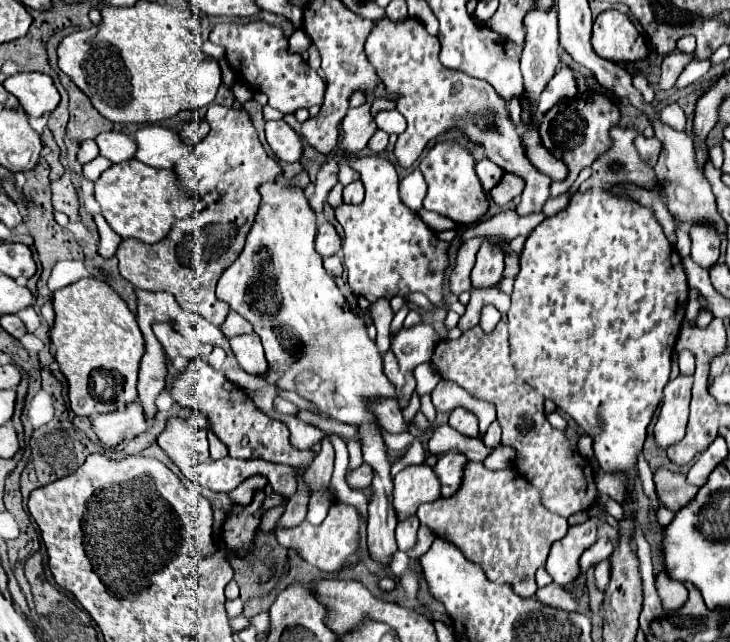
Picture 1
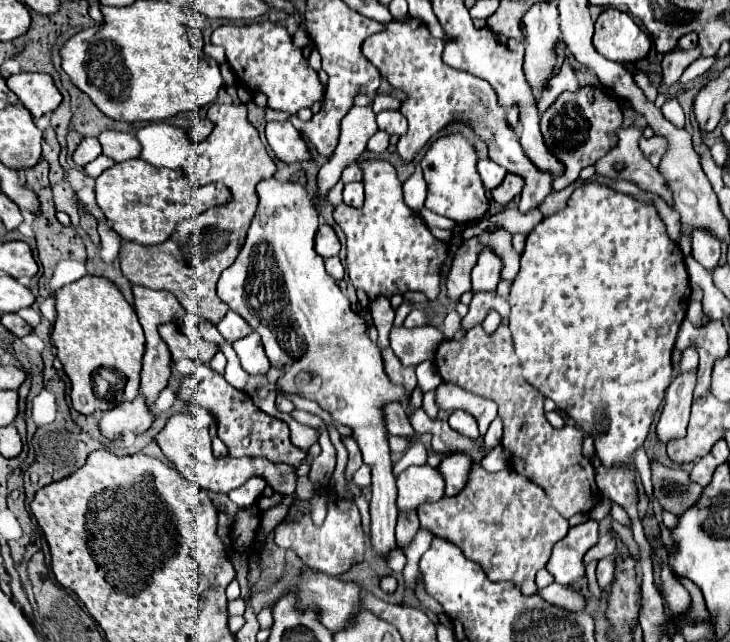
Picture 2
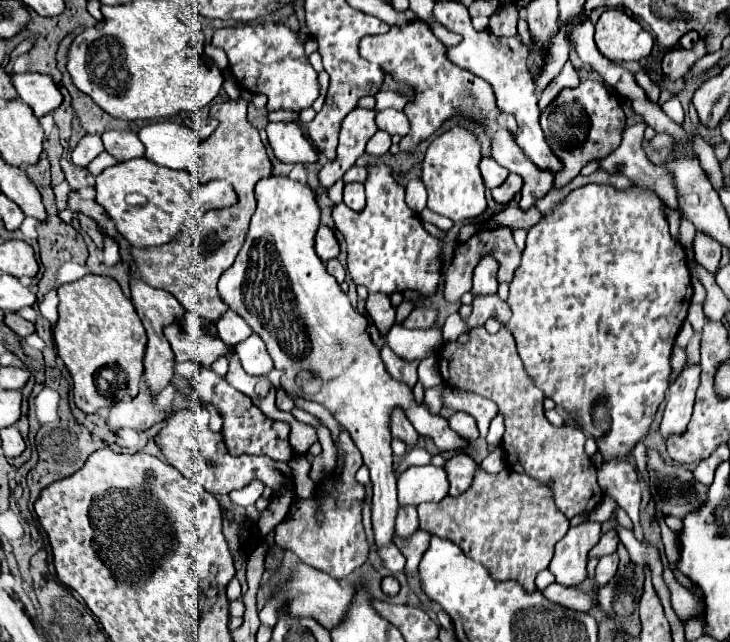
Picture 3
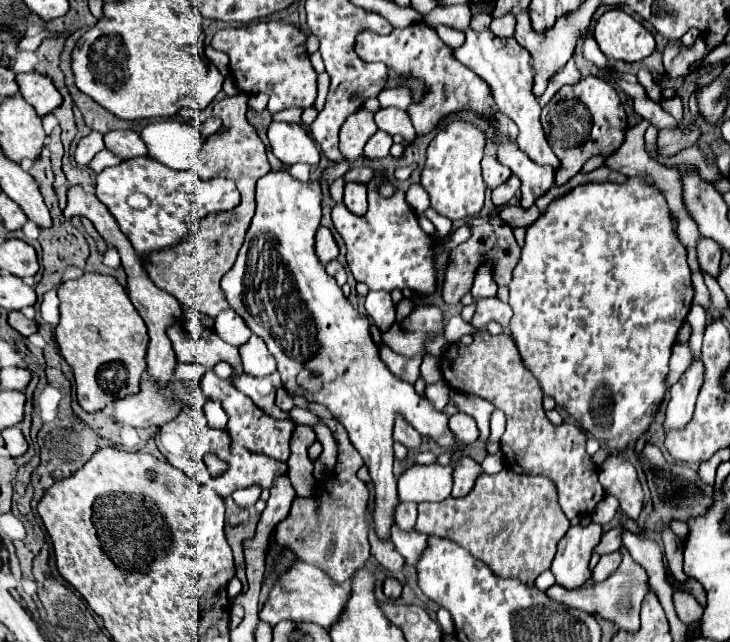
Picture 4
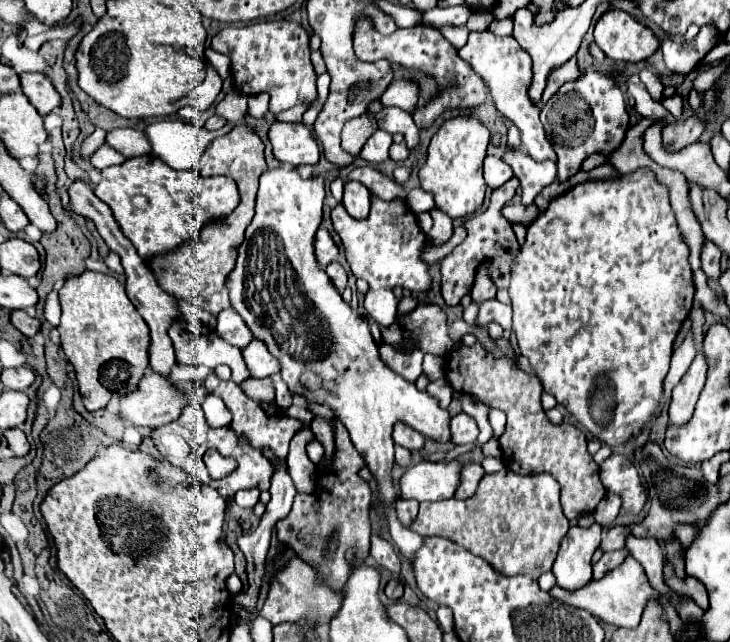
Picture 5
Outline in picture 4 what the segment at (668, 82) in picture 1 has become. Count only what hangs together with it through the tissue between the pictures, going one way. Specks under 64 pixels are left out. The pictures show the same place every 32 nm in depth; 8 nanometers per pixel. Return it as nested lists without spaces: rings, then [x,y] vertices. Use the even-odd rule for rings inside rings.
[[[700,36],[692,46],[682,44],[668,44],[664,50],[664,68],[666,74],[672,78],[686,76],[692,72],[698,60],[702,60],[708,54],[708,44],[704,42],[704,36]]]

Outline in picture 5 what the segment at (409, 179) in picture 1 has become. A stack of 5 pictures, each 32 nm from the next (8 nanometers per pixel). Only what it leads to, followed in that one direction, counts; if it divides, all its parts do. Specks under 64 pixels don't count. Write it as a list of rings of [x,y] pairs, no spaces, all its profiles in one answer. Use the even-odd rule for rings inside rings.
[[[418,186],[418,188],[412,188],[412,190],[408,192],[406,202],[408,202],[408,208],[412,208],[412,212],[416,212],[416,214],[428,212],[428,210],[434,208],[434,204],[432,204],[432,194],[426,192],[426,190],[422,190],[420,186]]]

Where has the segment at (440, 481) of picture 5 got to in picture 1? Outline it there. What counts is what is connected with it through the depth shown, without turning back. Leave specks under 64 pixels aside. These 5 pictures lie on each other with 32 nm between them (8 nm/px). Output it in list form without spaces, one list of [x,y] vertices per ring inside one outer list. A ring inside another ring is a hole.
[[[406,466],[394,476],[392,506],[398,520],[412,518],[420,504],[440,498],[440,482],[430,466]]]

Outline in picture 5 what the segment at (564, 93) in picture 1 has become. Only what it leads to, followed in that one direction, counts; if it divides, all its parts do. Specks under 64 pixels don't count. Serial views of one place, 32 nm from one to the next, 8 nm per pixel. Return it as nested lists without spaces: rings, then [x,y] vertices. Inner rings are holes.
[[[576,56],[572,60],[568,60],[564,66],[556,68],[556,72],[552,72],[552,76],[548,76],[548,84],[546,84],[546,90],[542,94],[542,100],[540,104],[546,104],[554,94],[556,90],[560,88],[560,84],[566,84],[566,82],[574,82],[580,78],[580,70],[576,66]]]

